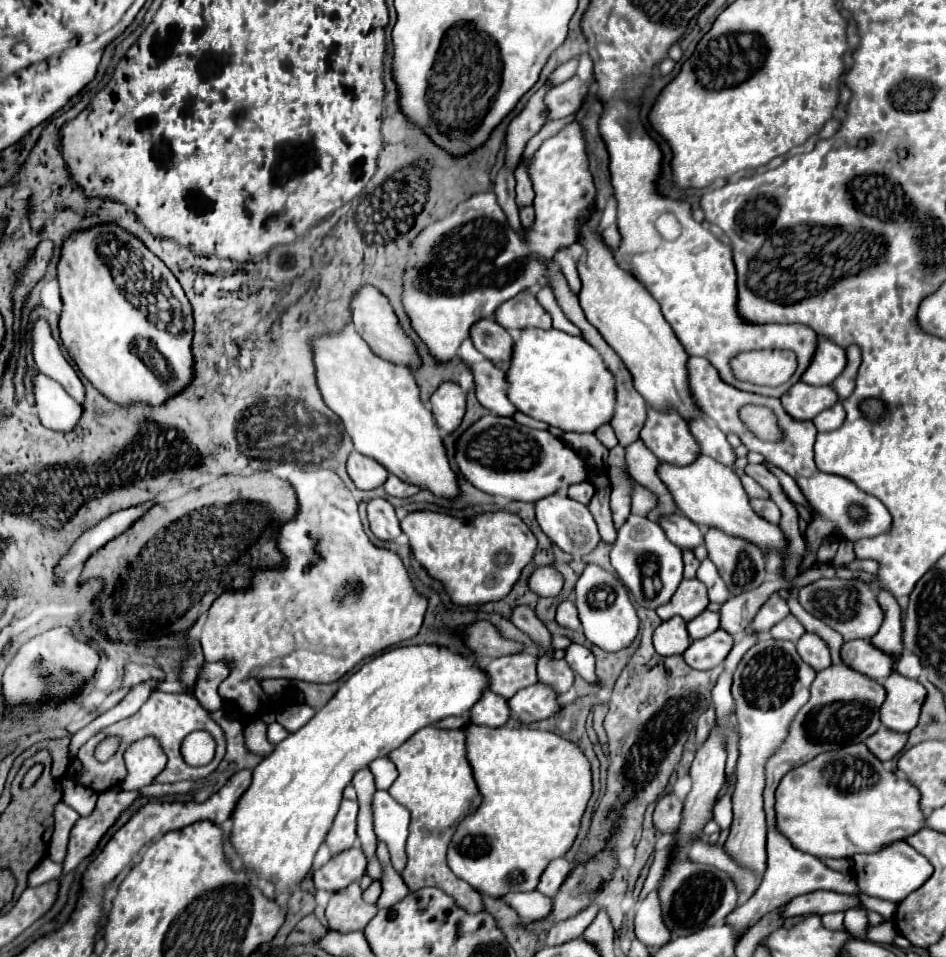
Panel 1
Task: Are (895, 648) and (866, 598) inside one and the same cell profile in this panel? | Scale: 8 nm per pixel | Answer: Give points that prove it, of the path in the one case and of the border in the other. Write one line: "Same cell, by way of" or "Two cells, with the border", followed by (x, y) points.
Two cells, with the border (871, 639), (878, 633), (884, 619), (883, 607), (877, 601), (877, 591)

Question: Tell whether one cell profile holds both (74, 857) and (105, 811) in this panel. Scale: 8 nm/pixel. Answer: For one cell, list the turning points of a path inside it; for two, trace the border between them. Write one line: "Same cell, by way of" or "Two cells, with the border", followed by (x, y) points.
Same cell, by way of (93, 836)

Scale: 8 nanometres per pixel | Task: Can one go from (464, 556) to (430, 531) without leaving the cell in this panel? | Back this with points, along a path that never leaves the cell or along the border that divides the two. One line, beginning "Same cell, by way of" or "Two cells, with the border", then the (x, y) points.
Same cell, by way of (444, 551)

